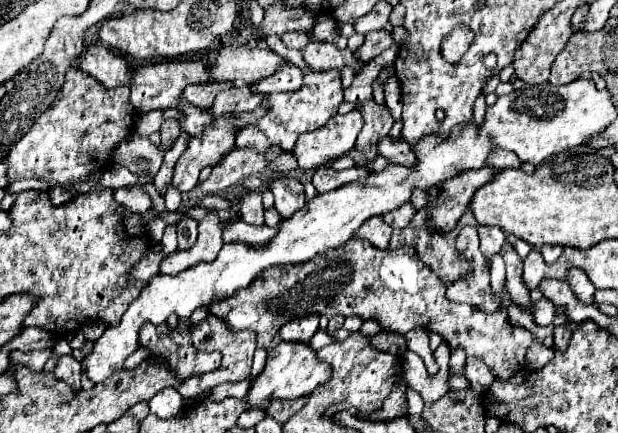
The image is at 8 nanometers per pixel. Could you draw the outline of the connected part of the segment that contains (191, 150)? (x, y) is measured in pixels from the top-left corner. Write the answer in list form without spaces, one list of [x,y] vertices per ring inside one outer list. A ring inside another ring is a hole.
[[[267,100],[255,108],[253,112],[241,112],[237,116],[223,116],[219,120],[215,120],[211,126],[205,128],[205,136],[203,138],[191,138],[187,150],[181,154],[181,158],[177,160],[175,164],[175,174],[173,174],[173,188],[177,188],[179,192],[189,192],[191,188],[195,188],[197,184],[197,178],[199,178],[199,172],[203,166],[215,166],[219,162],[219,158],[223,154],[227,154],[229,150],[233,150],[233,142],[235,142],[235,134],[241,126],[245,124],[253,124],[255,120],[259,120],[263,116],[263,110],[267,110]],[[237,128],[237,130],[235,130]]]

